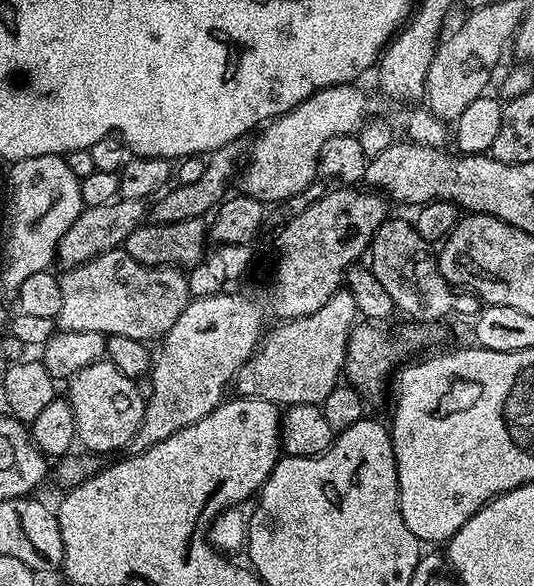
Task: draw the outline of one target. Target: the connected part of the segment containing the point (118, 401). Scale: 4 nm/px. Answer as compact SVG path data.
M109 361L93 362L66 380L65 398L73 409L75 433L88 452L119 451L130 444L145 410L145 395L139 392L139 386L136 380L125 377L125 373Z

